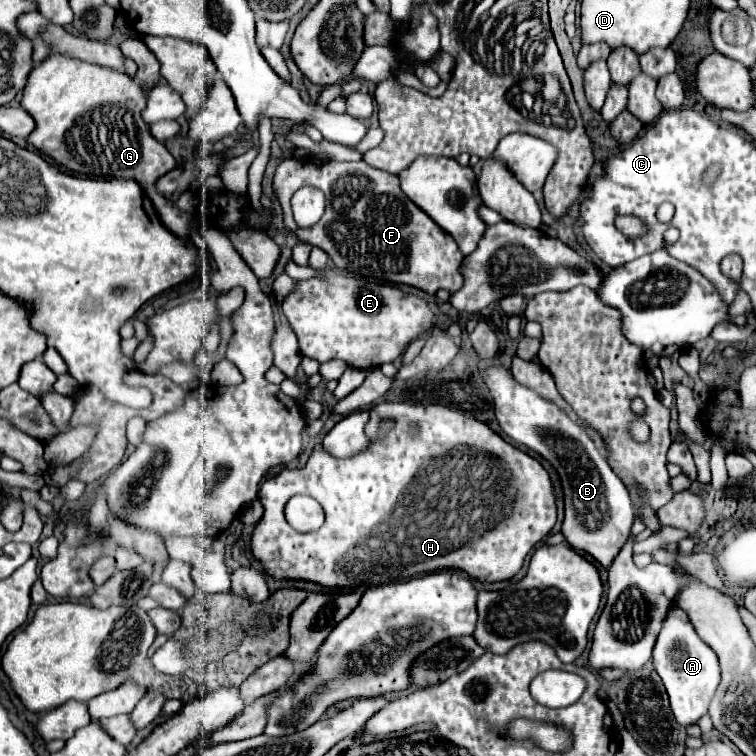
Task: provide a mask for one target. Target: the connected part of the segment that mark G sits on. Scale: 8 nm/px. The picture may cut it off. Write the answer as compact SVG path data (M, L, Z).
M50 54L48 60L32 68L20 106L36 122L36 128L28 136L30 146L78 176L94 180L132 178L140 182L146 186L162 224L180 238L190 236L190 228L194 226L192 214L176 208L172 200L156 190L156 180L174 170L176 162L142 120L146 96L128 74Z

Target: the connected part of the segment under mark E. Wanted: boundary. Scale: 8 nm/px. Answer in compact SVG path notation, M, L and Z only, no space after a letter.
M320 248L310 252L308 264L324 270L328 278L298 282L296 292L282 302L284 316L296 332L300 352L304 356L310 356L318 362L340 358L352 368L370 370L396 360L411 341L438 324L438 316L420 296L404 294L396 286L338 272L330 268L326 252Z

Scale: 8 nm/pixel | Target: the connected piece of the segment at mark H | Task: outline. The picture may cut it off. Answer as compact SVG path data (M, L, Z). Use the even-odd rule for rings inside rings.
M382 402L370 410L370 420L366 424L366 436L372 444L368 446L368 450L364 450L352 458L340 460L340 458L330 456L322 446L316 446L304 468L280 472L278 476L272 476L270 480L266 480L260 486L258 498L260 498L262 506L266 506L266 512L252 532L250 546L252 546L252 556L264 566L266 574L270 574L274 580L306 580L306 582L320 584L324 588L360 588L360 586L370 588L370 586L382 586L388 582L412 578L416 574L428 574L428 572L436 572L436 570L446 568L446 570L462 570L470 578L478 580L480 584L494 584L494 582L504 582L504 580L514 578L520 572L520 568L524 566L524 558L528 556L528 552L538 542L542 542L556 524L556 500L554 500L550 476L544 470L544 466L534 456L530 456L524 450L514 448L512 444L502 440L486 422L476 420L466 412L452 410L452 408L442 406L440 403L424 406L424 404L407 404L404 402ZM384 418L394 420L392 430L386 430L386 432L380 430L380 422ZM412 424L418 426L418 434L410 432ZM294 494L308 494L320 502L320 506L324 508L324 514L326 514L326 522L322 524L320 530L310 532L310 534L302 534L302 532L296 532L294 528L288 526L288 522L284 518L284 504Z

